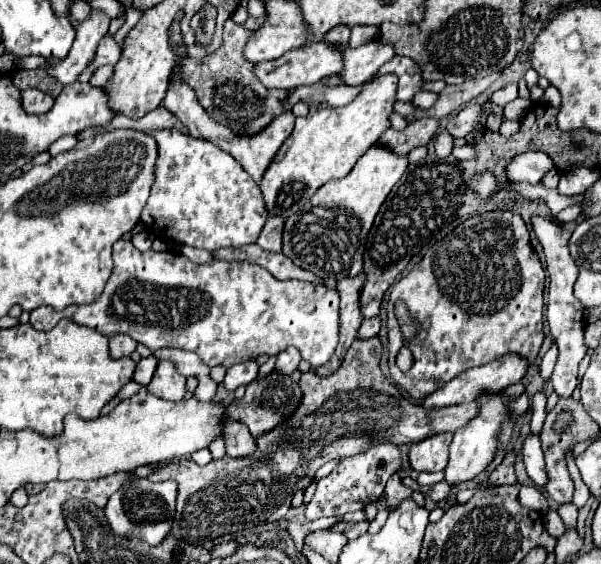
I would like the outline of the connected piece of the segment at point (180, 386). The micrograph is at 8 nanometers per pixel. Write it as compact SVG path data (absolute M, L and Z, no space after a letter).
M158 360L152 382L148 384L148 392L164 400L182 400L186 394L186 378L176 370L174 362Z

